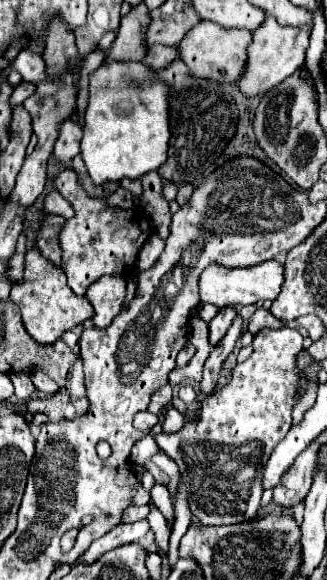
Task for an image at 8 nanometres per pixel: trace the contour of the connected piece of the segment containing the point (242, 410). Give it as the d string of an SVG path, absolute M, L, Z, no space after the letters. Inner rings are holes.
M262 328L254 336L254 352L242 364L236 364L232 378L218 392L202 400L200 420L186 422L178 434L158 434L156 442L180 468L180 478L188 488L190 512L204 526L228 526L248 522L256 516L262 496L262 470L272 448L288 434L292 426L292 408L300 388L300 370L296 356L302 350L302 334L290 328Z

